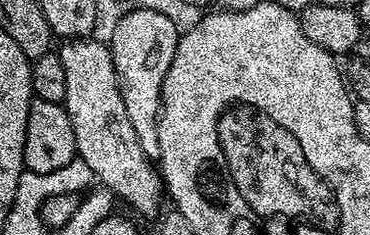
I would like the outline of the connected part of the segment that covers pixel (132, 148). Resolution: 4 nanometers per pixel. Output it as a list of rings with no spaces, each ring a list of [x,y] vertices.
[[[92,36],[69,38],[61,45],[64,47],[59,47],[58,50],[62,60],[62,72],[66,72],[66,96],[62,105],[74,128],[77,155],[90,168],[93,179],[99,182],[105,191],[117,194],[130,209],[137,210],[142,217],[155,219],[161,213],[160,194],[162,198],[165,193],[164,183],[153,159],[147,158],[142,152],[138,138],[134,136],[134,128],[130,128],[130,116],[126,116],[126,104],[122,104],[120,85],[114,72],[112,51],[105,43],[103,46],[94,39]]]

